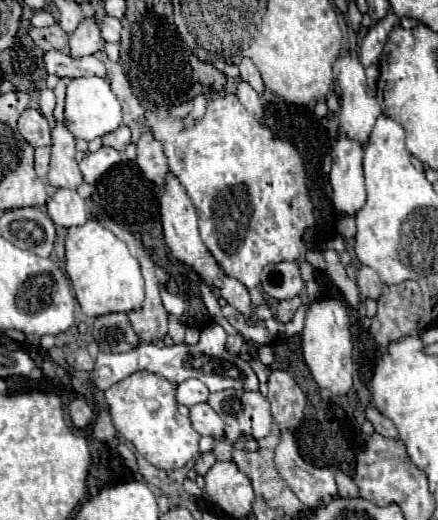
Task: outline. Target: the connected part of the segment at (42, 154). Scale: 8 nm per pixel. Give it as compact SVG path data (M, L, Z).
M37 147L35 149L35 171L37 171L39 177L47 177L49 157L51 157L51 149L49 147Z

